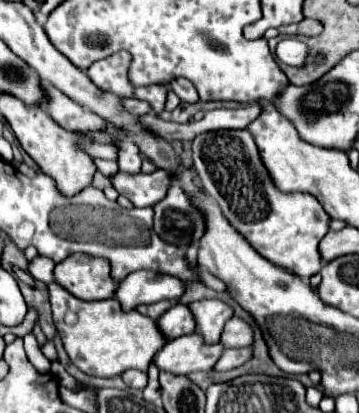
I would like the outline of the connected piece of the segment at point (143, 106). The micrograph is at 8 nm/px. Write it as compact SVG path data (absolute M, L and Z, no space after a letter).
M124 98L122 106L126 106L126 110L130 110L130 114L134 114L134 116L136 116L136 112L150 112L152 110L144 100L136 100L136 98Z

